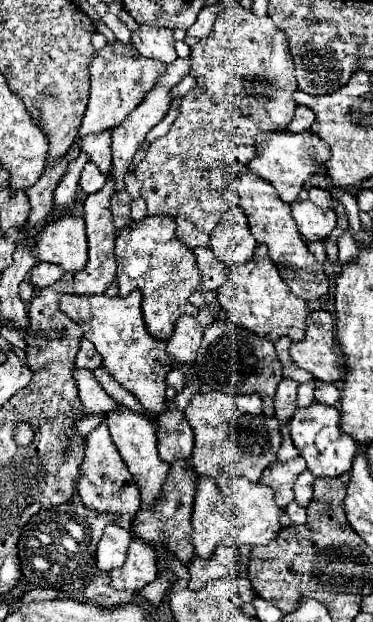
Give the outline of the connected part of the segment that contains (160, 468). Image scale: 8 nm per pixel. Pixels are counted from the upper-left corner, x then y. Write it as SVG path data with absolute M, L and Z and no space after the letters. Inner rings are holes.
M118 405L116 411L110 411L106 415L106 423L108 423L114 445L118 447L128 471L132 473L132 477L140 489L142 509L146 509L160 495L160 485L164 483L164 473L168 473L168 465L158 457L158 449L156 449L156 425L148 417L138 415L136 411L132 411L124 405Z

